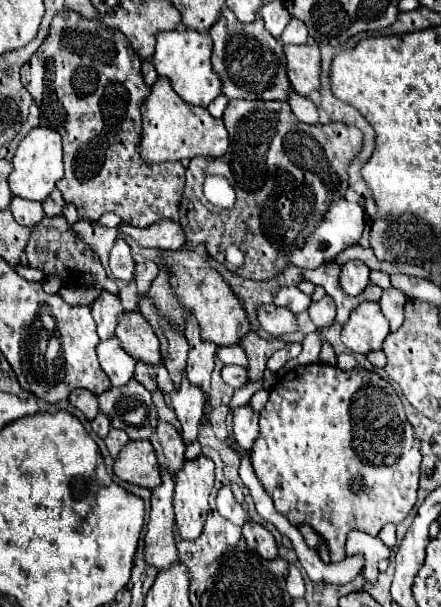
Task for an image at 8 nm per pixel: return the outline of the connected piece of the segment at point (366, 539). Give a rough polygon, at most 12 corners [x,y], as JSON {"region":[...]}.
{"region":[[359,530],[348,533],[346,555],[363,555],[363,575],[377,581],[377,563],[389,557],[377,537]]}

